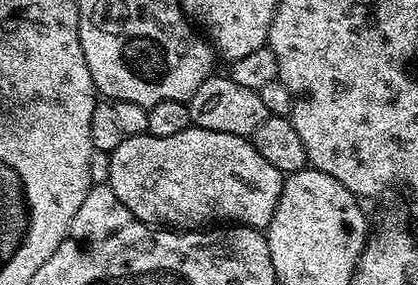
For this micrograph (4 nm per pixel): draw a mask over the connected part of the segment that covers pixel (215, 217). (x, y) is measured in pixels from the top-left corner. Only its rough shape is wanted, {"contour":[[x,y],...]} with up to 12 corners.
{"contour":[[125,136],[111,191],[152,228],[263,230],[284,175],[247,139]]}

